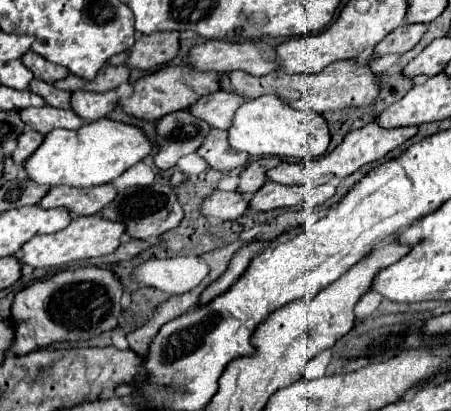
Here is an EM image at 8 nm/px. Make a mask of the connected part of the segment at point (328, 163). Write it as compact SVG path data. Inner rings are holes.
M370 122L366 126L362 126L360 130L352 130L344 136L344 142L340 146L336 146L330 154L324 154L316 160L304 160L304 162L282 162L280 166L268 170L268 178L280 184L308 184L308 186L320 186L326 182L332 182L334 178L346 178L348 174L356 172L360 166L374 162L382 156L386 156L390 150L398 148L400 144L404 144L406 140L410 140L414 134L418 132L418 126L406 126L406 128L382 128L378 122Z

